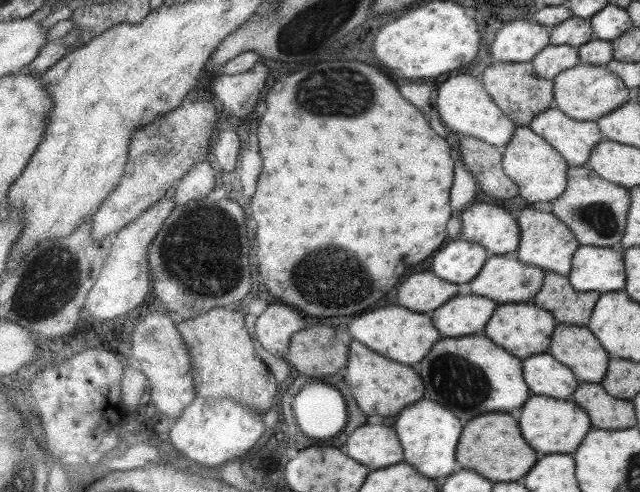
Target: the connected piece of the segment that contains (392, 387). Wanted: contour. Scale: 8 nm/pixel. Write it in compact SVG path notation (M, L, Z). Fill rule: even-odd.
M350 341L348 351L350 353L348 353L348 365L346 365L344 379L350 385L352 395L354 395L362 413L366 413L366 415L378 413L382 417L397 415L401 409L416 403L422 397L424 385L412 367L400 365L396 361L388 361L386 357L372 353L370 349L366 349L364 345L360 345L356 341Z

